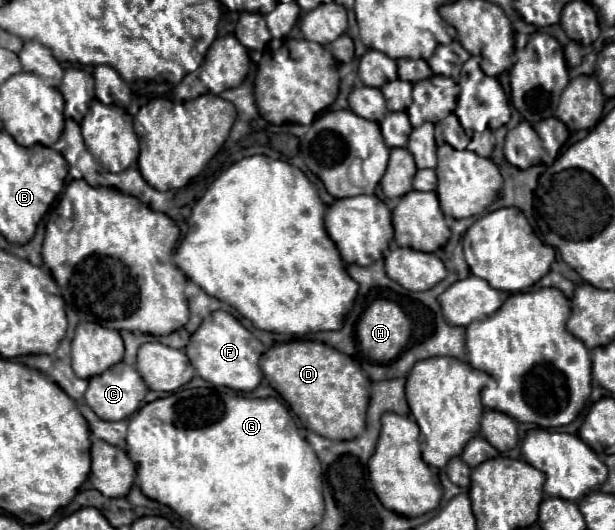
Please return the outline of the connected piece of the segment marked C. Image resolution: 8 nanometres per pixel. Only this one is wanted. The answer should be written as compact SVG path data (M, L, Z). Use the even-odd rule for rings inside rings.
M118 363L90 379L84 399L100 419L122 421L140 409L146 393L140 373L132 365Z

